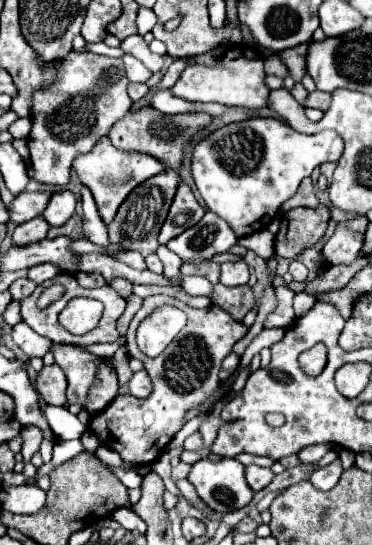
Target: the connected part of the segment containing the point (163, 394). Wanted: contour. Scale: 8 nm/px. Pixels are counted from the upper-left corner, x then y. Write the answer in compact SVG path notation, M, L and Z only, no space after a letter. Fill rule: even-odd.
M151 296L143 300L141 310L135 314L129 330L127 330L127 348L129 356L143 362L147 374L153 382L153 392L147 398L136 398L131 395L117 395L103 412L95 414L89 422L89 432L99 440L99 444L105 444L109 450L115 450L123 462L145 466L155 462L165 446L173 440L173 436L181 430L185 414L199 406L203 400L209 398L209 394L219 386L219 370L223 358L231 352L233 344L241 340L247 334L247 328L241 322L235 322L225 310L221 308L205 308L197 310L191 308L175 298L169 296ZM159 306L177 306L187 314L185 328L175 336L173 344L169 344L163 354L157 358L145 356L135 342L135 332L139 322L143 322L155 308Z

